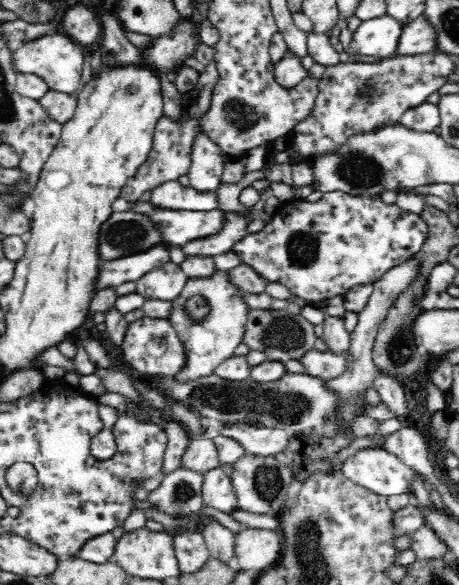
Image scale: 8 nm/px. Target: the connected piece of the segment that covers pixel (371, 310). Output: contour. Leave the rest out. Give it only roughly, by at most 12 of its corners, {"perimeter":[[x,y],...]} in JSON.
{"perimeter":[[411,258],[373,284],[331,387],[350,399],[373,386],[373,345],[391,305],[417,275]]}

